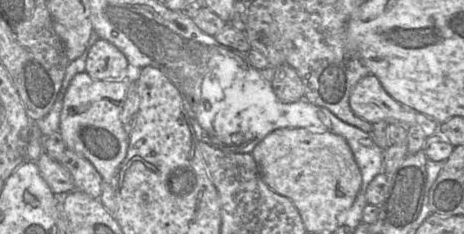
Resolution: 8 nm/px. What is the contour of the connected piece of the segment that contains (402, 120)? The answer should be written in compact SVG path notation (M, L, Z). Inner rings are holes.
M371 73L353 87L349 106L356 116L371 124L384 121L404 127L419 126L426 138L438 131L439 124L435 120L392 99Z

